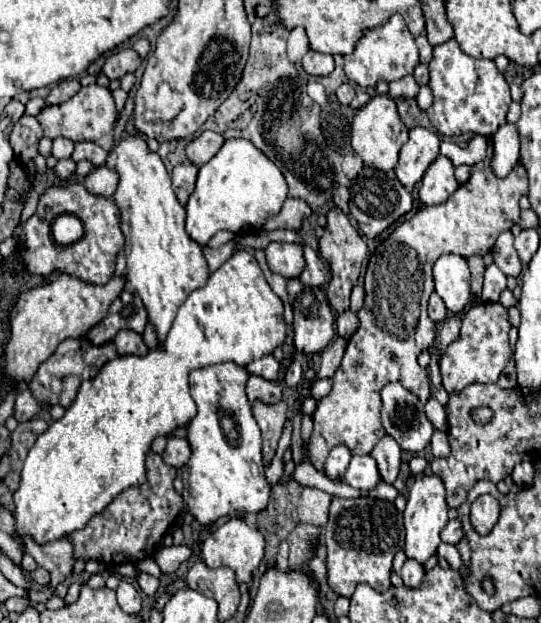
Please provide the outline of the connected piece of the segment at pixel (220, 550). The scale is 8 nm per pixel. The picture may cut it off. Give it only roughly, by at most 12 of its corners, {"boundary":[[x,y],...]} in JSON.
{"boundary":[[232,517],[202,543],[208,567],[230,567],[248,583],[264,537]]}

